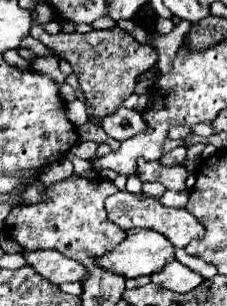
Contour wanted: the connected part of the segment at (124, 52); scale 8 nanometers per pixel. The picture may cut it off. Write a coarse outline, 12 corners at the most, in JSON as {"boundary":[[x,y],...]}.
{"boundary":[[118,26],[30,34],[74,68],[100,126],[156,64]]}

